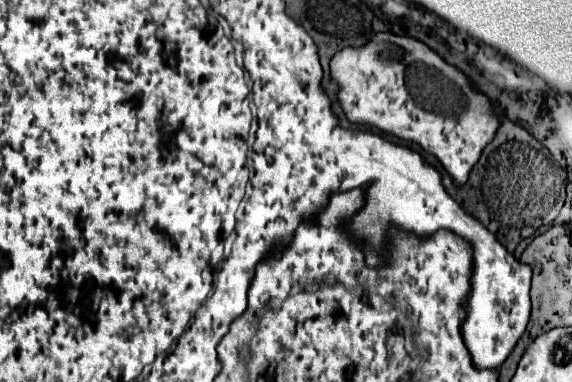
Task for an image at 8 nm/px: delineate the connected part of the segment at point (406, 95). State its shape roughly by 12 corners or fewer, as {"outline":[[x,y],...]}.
{"outline":[[376,34],[330,62],[350,122],[464,184],[498,120],[426,44]]}

